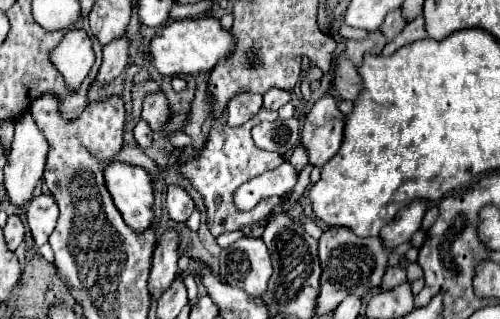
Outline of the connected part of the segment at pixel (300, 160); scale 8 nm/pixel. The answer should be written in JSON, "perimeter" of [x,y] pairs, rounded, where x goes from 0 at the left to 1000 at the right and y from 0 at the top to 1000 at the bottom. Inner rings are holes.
{"perimeter":[[[596,458],[596,464],[588,470],[588,483],[584,483],[584,495],[580,495],[580,514],[596,533],[596,545],[600,545],[600,533],[616,514],[616,483],[612,483],[612,470],[608,470],[604,458]]]}

